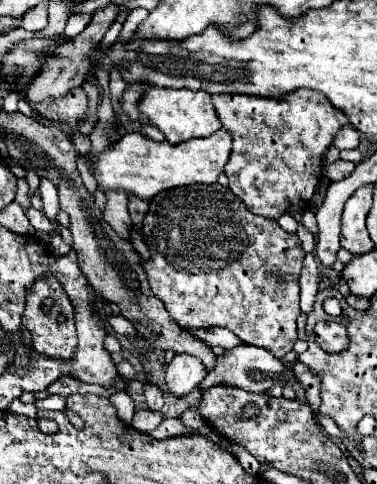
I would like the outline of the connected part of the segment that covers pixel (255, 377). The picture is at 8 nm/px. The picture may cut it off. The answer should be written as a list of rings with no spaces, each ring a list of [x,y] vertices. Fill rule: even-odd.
[[[239,345],[239,347],[227,349],[223,355],[217,357],[215,369],[211,369],[207,373],[207,377],[201,383],[201,389],[213,387],[213,385],[227,385],[227,387],[237,387],[237,389],[251,391],[251,393],[263,393],[263,391],[271,389],[275,383],[279,383],[279,385],[285,385],[285,383],[297,385],[297,379],[295,379],[293,371],[285,363],[275,359],[265,349],[251,347],[251,345]]]

